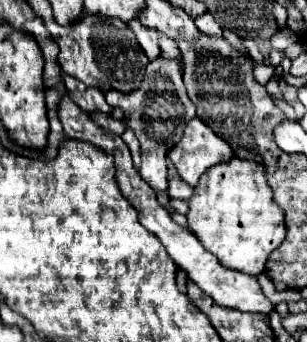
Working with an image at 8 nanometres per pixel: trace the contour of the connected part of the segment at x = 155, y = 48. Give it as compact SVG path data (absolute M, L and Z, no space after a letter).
M132 20L128 26L134 30L134 34L136 34L136 38L138 38L138 44L140 44L140 48L148 54L148 58L150 58L150 60L158 58L158 56L160 56L158 34L156 34L154 30L142 26L138 20Z

